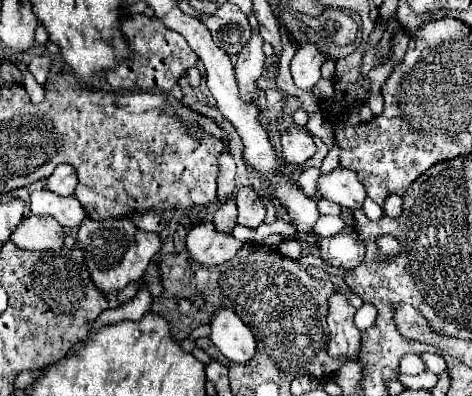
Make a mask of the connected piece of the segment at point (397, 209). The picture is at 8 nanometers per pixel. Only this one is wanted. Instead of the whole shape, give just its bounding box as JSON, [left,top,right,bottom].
[383,195,403,217]

